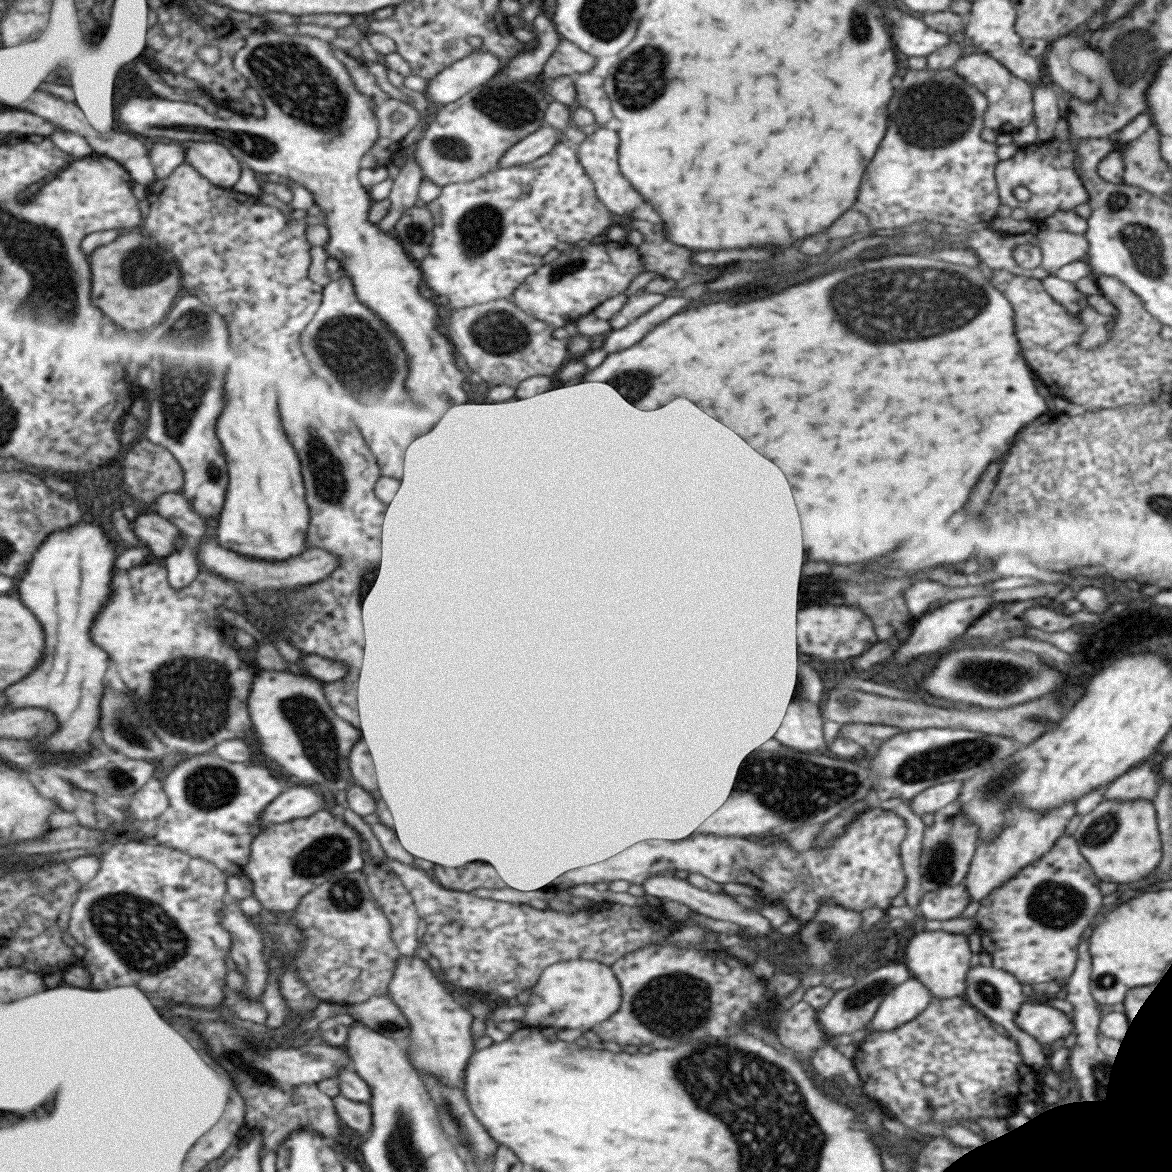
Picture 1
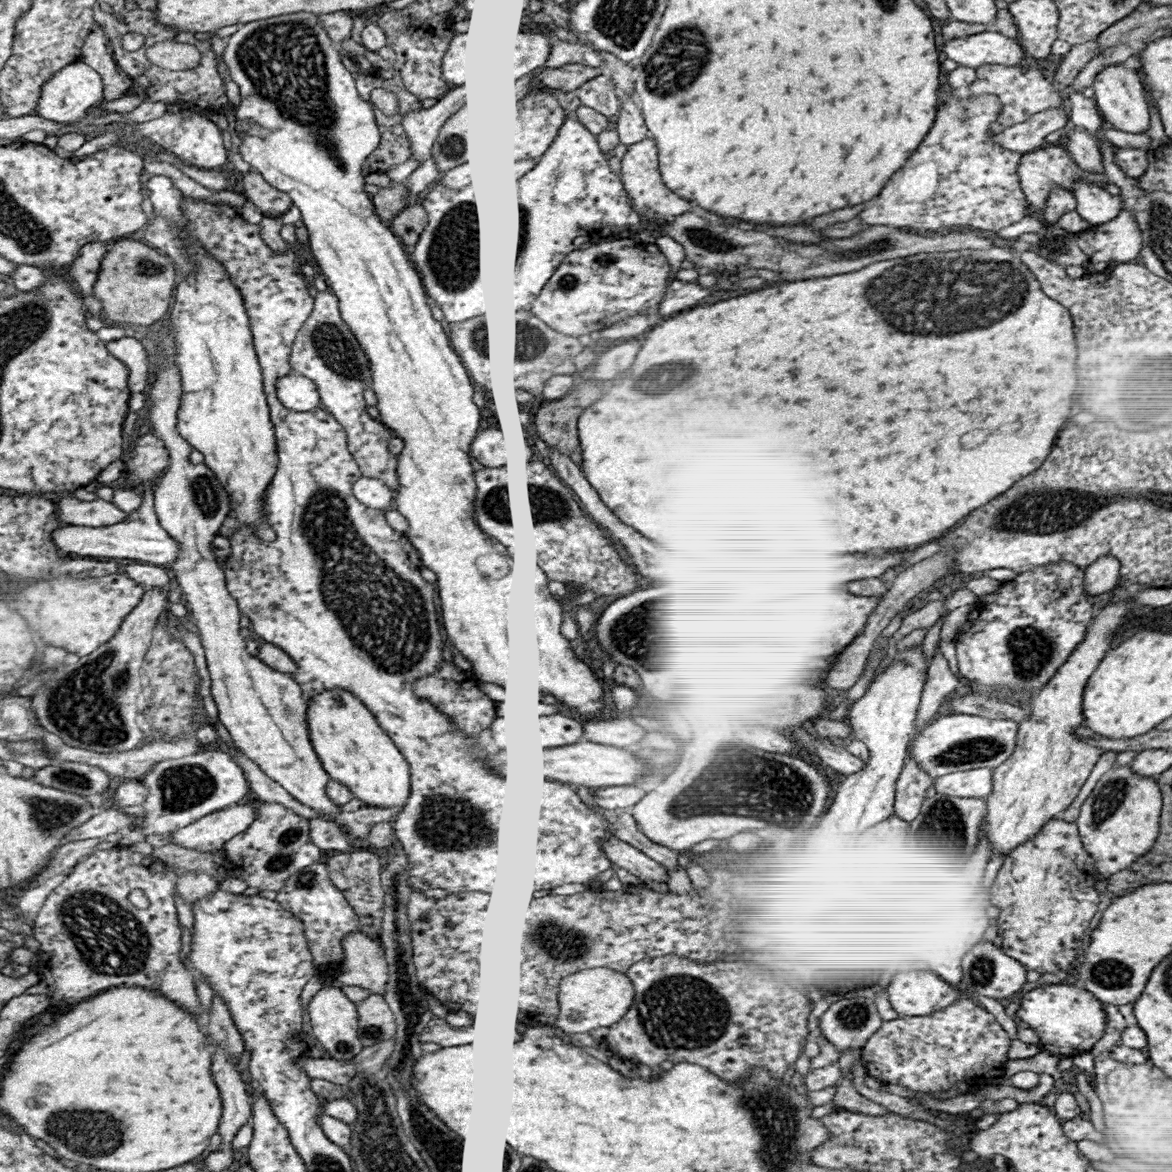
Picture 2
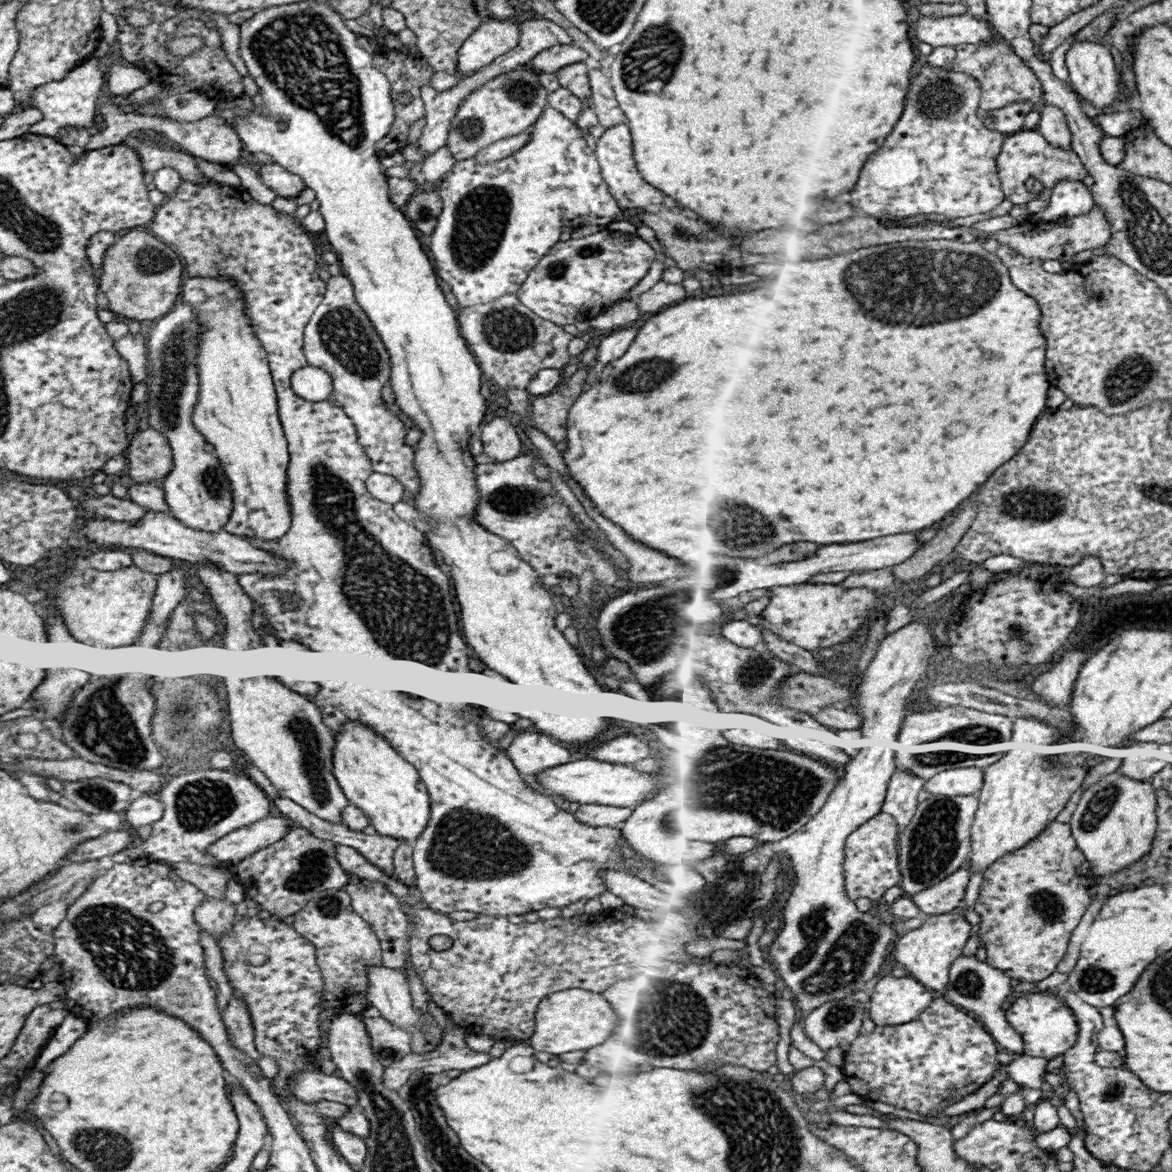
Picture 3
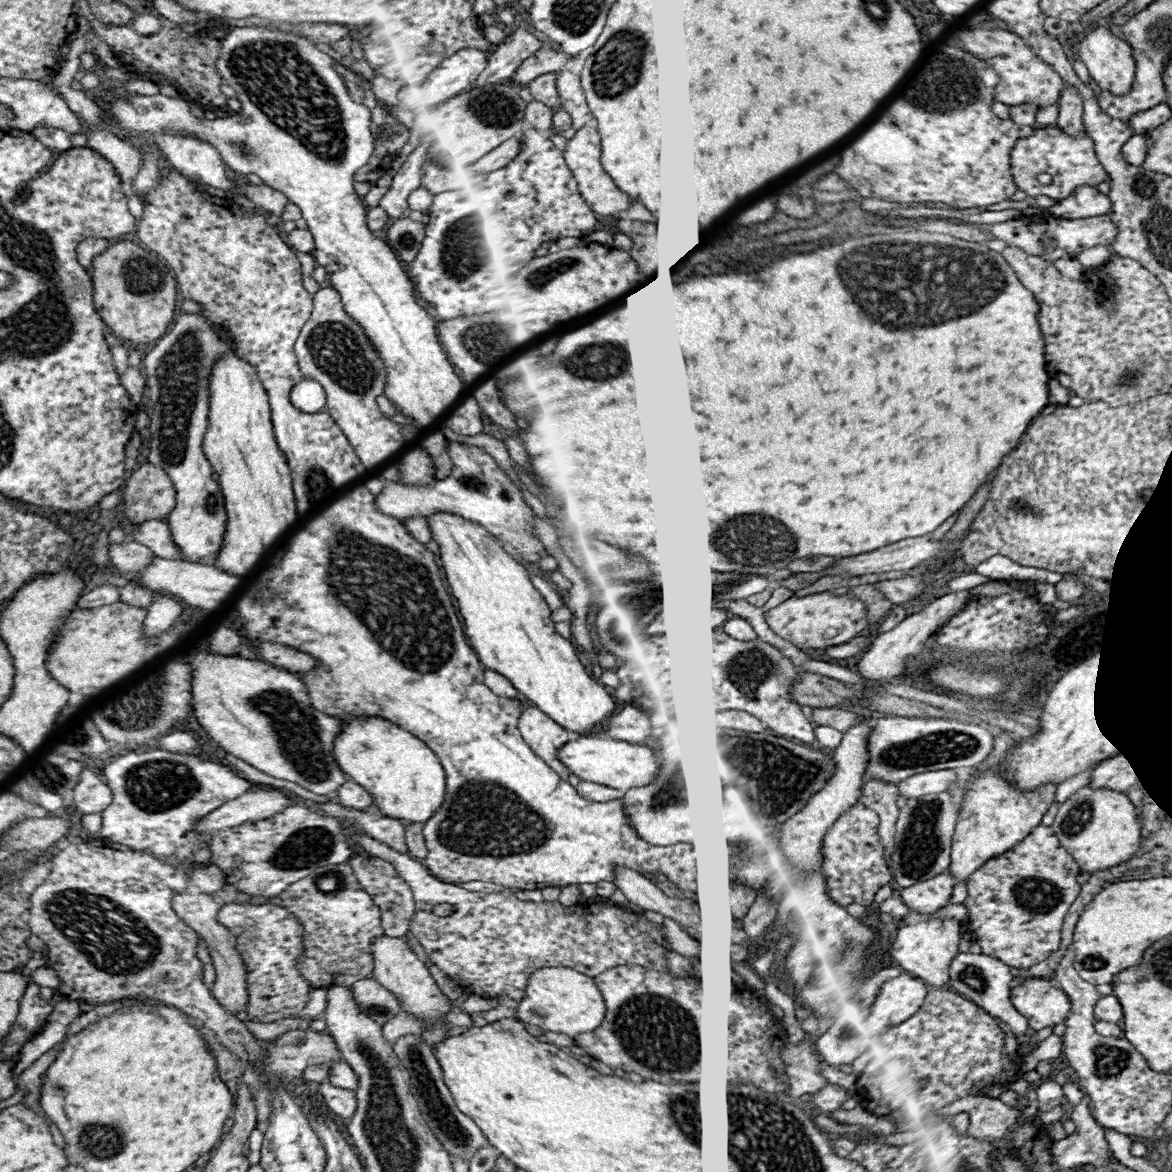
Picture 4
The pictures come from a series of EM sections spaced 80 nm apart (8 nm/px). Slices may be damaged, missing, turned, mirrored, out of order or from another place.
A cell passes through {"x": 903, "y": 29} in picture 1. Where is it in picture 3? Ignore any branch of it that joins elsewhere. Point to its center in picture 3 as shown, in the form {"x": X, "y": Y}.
{"x": 960, "y": 31}

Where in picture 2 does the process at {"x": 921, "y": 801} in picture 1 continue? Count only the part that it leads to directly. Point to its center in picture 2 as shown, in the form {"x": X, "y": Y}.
{"x": 976, "y": 783}

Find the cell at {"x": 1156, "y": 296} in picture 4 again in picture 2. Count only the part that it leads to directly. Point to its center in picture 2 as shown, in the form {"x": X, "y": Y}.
{"x": 1149, "y": 354}

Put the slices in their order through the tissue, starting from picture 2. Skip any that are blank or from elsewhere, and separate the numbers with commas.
2, 3, 4, 1

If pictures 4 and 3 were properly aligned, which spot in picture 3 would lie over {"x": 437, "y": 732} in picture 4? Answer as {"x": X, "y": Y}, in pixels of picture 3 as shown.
{"x": 424, "y": 756}

